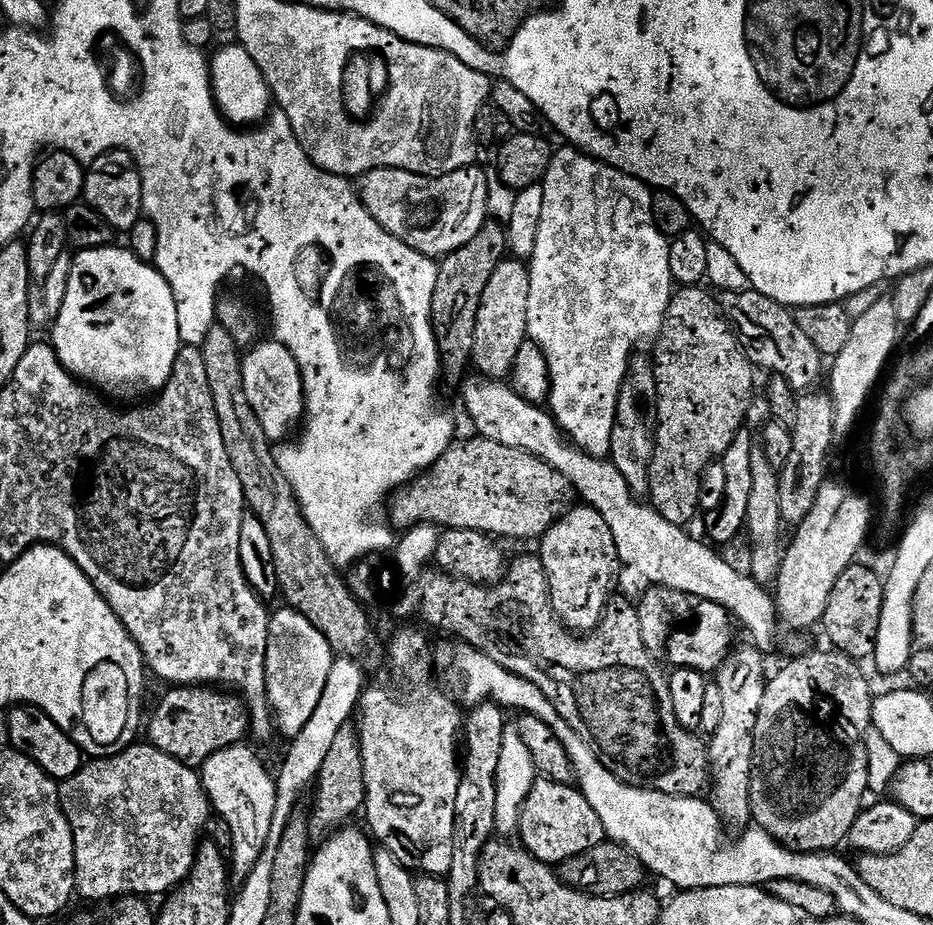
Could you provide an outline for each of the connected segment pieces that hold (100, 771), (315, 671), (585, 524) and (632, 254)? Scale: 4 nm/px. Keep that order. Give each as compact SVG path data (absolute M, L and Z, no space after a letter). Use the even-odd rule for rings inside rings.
M150 742L133 743L132 747L125 752L120 752L117 756L106 756L93 759L85 763L76 776L63 781L60 784L60 805L67 816L70 817L73 830L73 842L75 850L75 872L76 886L75 893L80 894L86 900L108 900L124 896L137 896L141 898L151 898L150 896L160 896L171 893L179 887L191 873L195 866L196 851L201 843L200 831L208 824L208 814L210 815L210 801L204 791L204 784L201 780L201 773L195 767L189 766L182 760L176 760L170 754L158 750Z
M281 606L271 613L266 646L266 686L275 723L288 738L296 737L310 721L322 699L334 653L324 635L301 613Z
M569 507L542 537L538 555L548 575L548 589L556 617L573 634L591 634L600 625L600 617L617 591L622 565L606 518L602 518L598 510L579 507Z
M564 146L564 149L553 155L548 173L542 181L544 197L540 200L540 221L536 224L536 245L532 248L532 260L530 259L530 306L528 307L528 334L531 343L537 344L544 351L548 359L548 369L552 375L552 390L550 393L550 415L556 425L564 433L565 437L577 448L581 448L586 454L607 457L611 450L611 431L614 430L615 412L618 406L620 388L623 386L624 377L628 375L628 367L631 363L635 349L643 340L659 337L664 328L664 319L668 313L668 307L674 295L674 281L670 270L670 240L658 230L658 226L652 217L653 189L647 184L620 172L617 168L604 161L593 159L592 164L583 168L585 153L572 146Z

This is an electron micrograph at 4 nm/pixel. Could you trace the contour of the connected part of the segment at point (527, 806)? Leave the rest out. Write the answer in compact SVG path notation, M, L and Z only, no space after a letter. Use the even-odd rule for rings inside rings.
M551 780L537 783L533 795L524 804L519 835L523 847L536 860L553 866L590 851L607 839L602 820L583 792L573 785Z

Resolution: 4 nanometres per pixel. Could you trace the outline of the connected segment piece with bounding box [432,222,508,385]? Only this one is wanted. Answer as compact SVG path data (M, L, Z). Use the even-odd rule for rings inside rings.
M500 222L484 224L475 238L466 242L466 246L439 261L440 273L432 299L432 333L440 351L443 379L452 384L459 385L469 375L482 294L486 290L486 282L490 282L490 274L494 274L497 266L506 259L507 252L504 251L508 248L508 236L504 228Z

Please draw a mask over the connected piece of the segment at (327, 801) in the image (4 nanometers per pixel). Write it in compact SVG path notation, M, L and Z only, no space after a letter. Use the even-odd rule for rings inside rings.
M349 722L340 730L331 745L331 749L322 764L316 779L316 800L309 815L309 833L314 837L328 836L343 827L357 811L365 807L365 767L362 766L358 728Z

